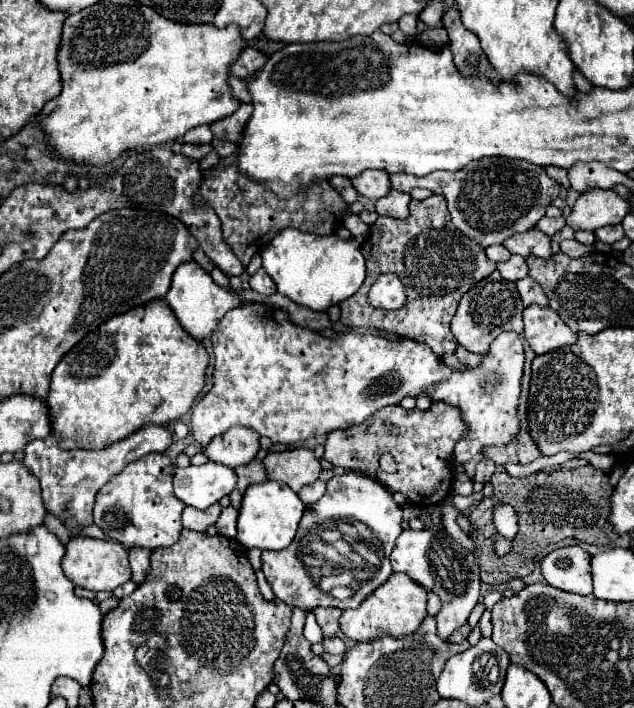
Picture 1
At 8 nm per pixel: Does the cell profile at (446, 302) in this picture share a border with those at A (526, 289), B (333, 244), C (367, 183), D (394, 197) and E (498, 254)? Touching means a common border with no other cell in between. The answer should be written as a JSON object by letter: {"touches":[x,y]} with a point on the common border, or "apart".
{"A":"apart","B":{"touches":[364,275]},"C":"apart","D":{"touches":[396,217]},"E":{"touches":[487,257]}}

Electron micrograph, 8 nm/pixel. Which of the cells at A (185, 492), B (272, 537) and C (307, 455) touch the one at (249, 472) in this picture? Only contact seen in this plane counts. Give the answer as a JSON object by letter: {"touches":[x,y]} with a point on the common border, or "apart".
{"A":{"touches":[236,482]},"B":{"touches":[248,487]},"C":{"touches":[265,469]}}

